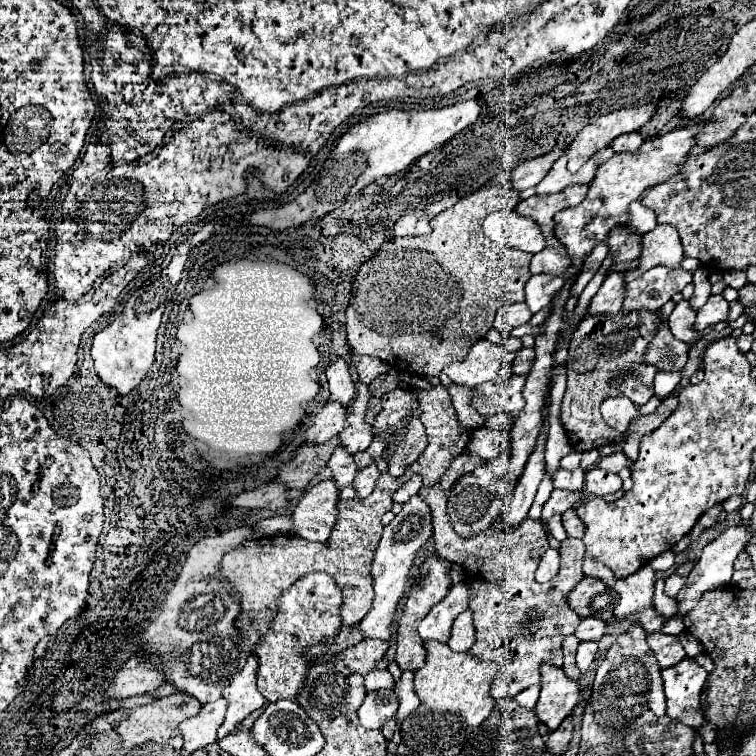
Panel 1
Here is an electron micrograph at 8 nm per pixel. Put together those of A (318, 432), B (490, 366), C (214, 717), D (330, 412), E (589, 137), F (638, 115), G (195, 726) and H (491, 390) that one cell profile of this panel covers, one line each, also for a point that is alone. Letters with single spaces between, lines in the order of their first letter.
A D
B
C G
E F
H

